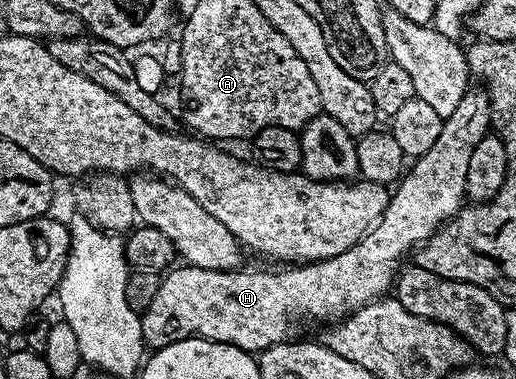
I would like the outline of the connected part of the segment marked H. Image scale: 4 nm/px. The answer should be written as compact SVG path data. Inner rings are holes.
M469 88L458 108L443 120L438 139L425 155L419 156L416 163L399 180L384 207L384 216L374 224L367 235L363 235L353 247L329 259L317 259L303 265L288 265L285 271L275 275L272 271L244 271L235 269L215 271L191 265L173 266L161 278L158 294L150 309L140 316L144 342L149 348L159 349L174 345L183 339L209 339L215 343L228 343L249 353L259 353L276 343L283 343L299 323L320 323L328 325L343 320L344 316L372 303L375 299L387 296L394 280L405 262L404 254L415 252L421 243L448 222L465 202L466 177L470 157L476 146L485 142L487 131L491 130L492 103L485 88Z

